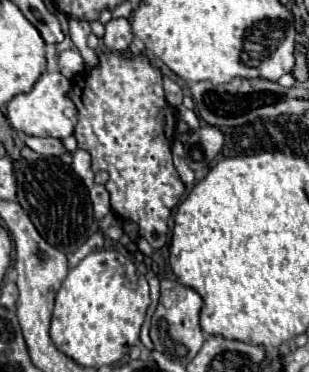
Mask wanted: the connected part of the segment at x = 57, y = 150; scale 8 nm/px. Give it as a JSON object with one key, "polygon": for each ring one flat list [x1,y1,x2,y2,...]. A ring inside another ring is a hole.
{"polygon":[[30,136,30,138,26,138,26,142,24,142,28,148,32,148,34,152,38,152,38,154,44,154,44,156,62,156,62,154,66,154,66,148,64,148,64,144,62,144,62,140,58,140,58,138,34,138,34,136]]}

